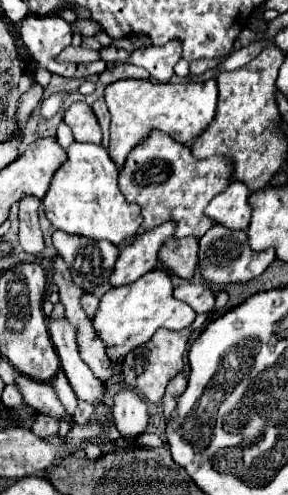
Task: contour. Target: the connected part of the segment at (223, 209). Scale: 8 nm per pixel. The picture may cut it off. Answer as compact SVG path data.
M233 181L229 187L215 195L213 201L207 205L205 215L227 229L247 229L247 223L251 219L251 207L247 203L249 189L245 183Z

